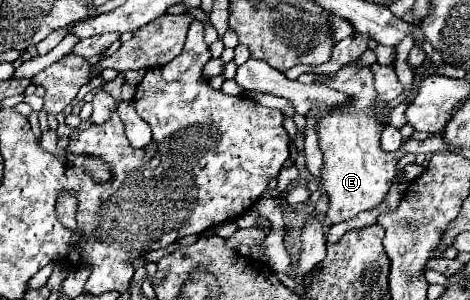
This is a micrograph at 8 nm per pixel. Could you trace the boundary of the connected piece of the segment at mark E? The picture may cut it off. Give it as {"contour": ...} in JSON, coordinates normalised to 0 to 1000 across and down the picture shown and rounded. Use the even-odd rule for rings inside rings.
{"contour":[[[764,203],[738,210],[717,243],[683,250],[691,270],[674,270],[683,283],[700,283],[713,303],[730,303],[743,317],[738,350],[717,350],[700,363],[666,357],[674,397],[674,457],[679,497],[687,503],[687,563],[679,583],[679,623],[700,657],[696,730],[704,743],[730,743],[747,723],[760,723],[768,703],[798,697],[823,657],[823,637],[845,583],[845,537],[870,510],[930,510],[947,503],[955,483],[934,450],[917,450],[904,470],[866,470],[853,483],[845,510],[819,510],[806,483],[815,403],[802,390],[802,303],[794,297],[794,243],[785,223],[764,223]]]}

